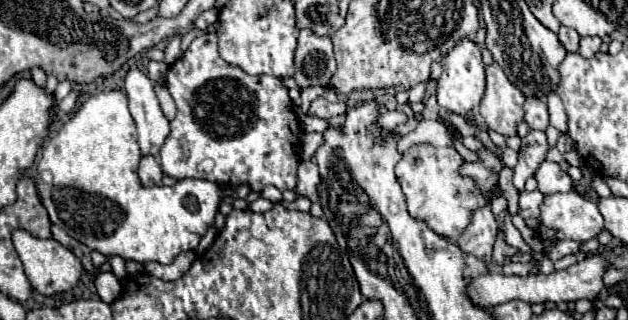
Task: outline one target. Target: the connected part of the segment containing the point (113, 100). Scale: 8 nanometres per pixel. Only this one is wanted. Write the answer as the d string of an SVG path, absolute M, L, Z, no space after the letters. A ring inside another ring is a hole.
M120 91L92 95L78 113L62 125L62 129L42 147L40 163L36 165L36 189L42 205L48 209L50 221L68 231L70 237L84 243L92 251L104 255L120 255L140 265L156 261L168 265L182 251L196 249L200 237L214 223L216 209L222 201L220 187L210 181L182 179L172 187L162 185L162 191L148 189L140 183L137 169L142 153L136 139L136 125L128 111L128 99Z

